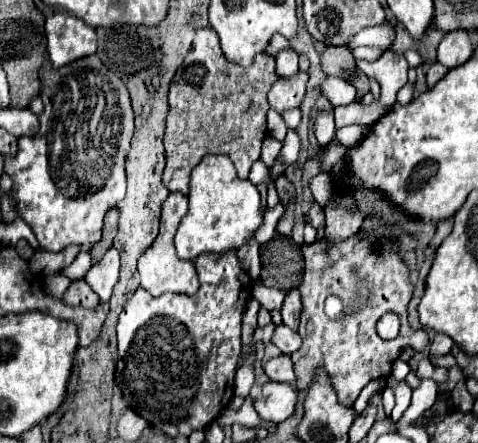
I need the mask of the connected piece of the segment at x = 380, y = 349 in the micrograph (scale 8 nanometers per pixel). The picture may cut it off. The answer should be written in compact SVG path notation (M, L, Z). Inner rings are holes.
M362 230L354 236L330 242L318 238L312 244L302 244L304 254L304 278L300 282L302 294L302 318L300 330L302 348L292 354L294 370L298 376L298 390L306 390L316 378L316 370L324 368L334 386L338 400L346 406L352 406L360 390L374 378L388 376L392 372L392 362L398 358L404 346L422 350L430 344L426 330L412 330L408 324L408 304L414 294L414 286L408 278L408 264L398 254L398 242L394 240L370 240ZM360 278L368 278L374 284L374 300L362 314L348 320L332 320L324 314L324 300L330 294L348 298L348 292L354 290L354 284ZM396 312L400 316L400 334L394 340L382 340L376 334L376 322L382 314Z

